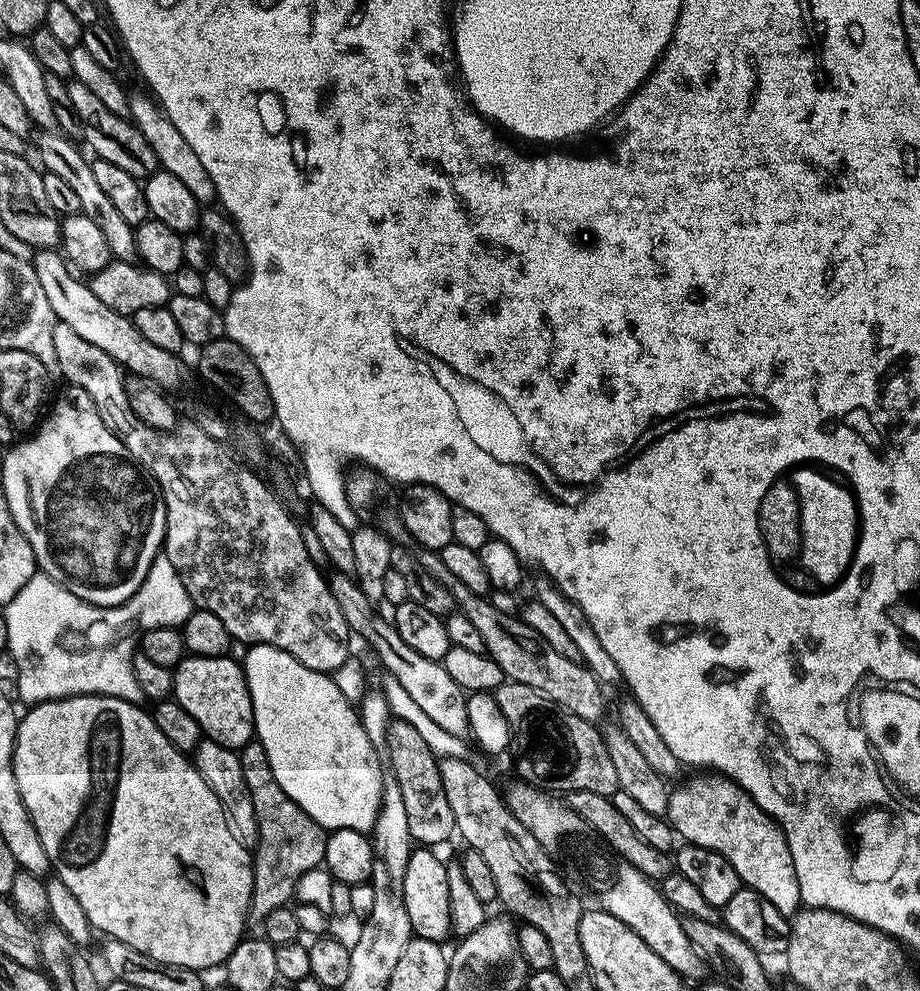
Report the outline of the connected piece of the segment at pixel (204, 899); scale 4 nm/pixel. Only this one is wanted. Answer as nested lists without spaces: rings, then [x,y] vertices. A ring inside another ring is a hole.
[[[69,696],[62,700],[47,700],[45,704],[31,705],[27,709],[28,713],[19,717],[16,726],[12,765],[14,778],[18,782],[18,794],[34,822],[34,830],[38,830],[38,838],[42,838],[42,847],[46,850],[46,858],[50,858],[55,875],[78,898],[86,918],[97,933],[105,932],[105,937],[126,942],[126,946],[150,958],[158,958],[158,962],[166,962],[170,966],[205,970],[215,964],[223,965],[245,935],[248,906],[252,902],[254,856],[232,833],[222,802],[218,802],[218,794],[206,786],[206,778],[198,774],[193,761],[167,740],[166,734],[158,730],[151,715],[142,709],[140,704],[131,704],[113,696]]]

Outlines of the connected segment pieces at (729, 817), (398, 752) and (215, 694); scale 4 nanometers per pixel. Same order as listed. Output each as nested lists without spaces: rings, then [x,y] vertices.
[[[716,774],[713,775],[713,780],[692,780],[685,788],[680,789],[678,792],[673,791],[668,798],[668,811],[666,813],[666,819],[669,824],[672,825],[672,829],[676,831],[677,837],[681,841],[693,844],[694,846],[702,846],[706,850],[714,850],[718,854],[722,854],[722,858],[726,858],[726,862],[730,862],[730,866],[734,866],[734,870],[738,874],[741,885],[746,888],[752,888],[758,894],[762,894],[762,898],[766,898],[766,902],[770,902],[778,909],[778,914],[787,916],[789,918],[796,915],[797,912],[801,911],[802,905],[800,902],[800,891],[798,890],[798,874],[794,874],[794,858],[790,854],[790,846],[786,842],[784,832],[780,828],[779,824],[772,819],[771,816],[765,815],[764,811],[755,804],[747,792],[743,792],[737,784],[733,783],[732,780],[723,778]]]
[[[393,719],[388,728],[386,760],[392,763],[390,775],[402,789],[402,803],[406,805],[406,822],[410,825],[413,841],[420,846],[444,844],[456,832],[454,814],[450,802],[446,802],[446,790],[442,790],[440,760],[426,746],[425,739],[408,722]]]
[[[185,655],[184,661],[172,674],[174,698],[198,722],[207,739],[222,746],[239,750],[254,739],[254,710],[243,667],[228,656]]]

